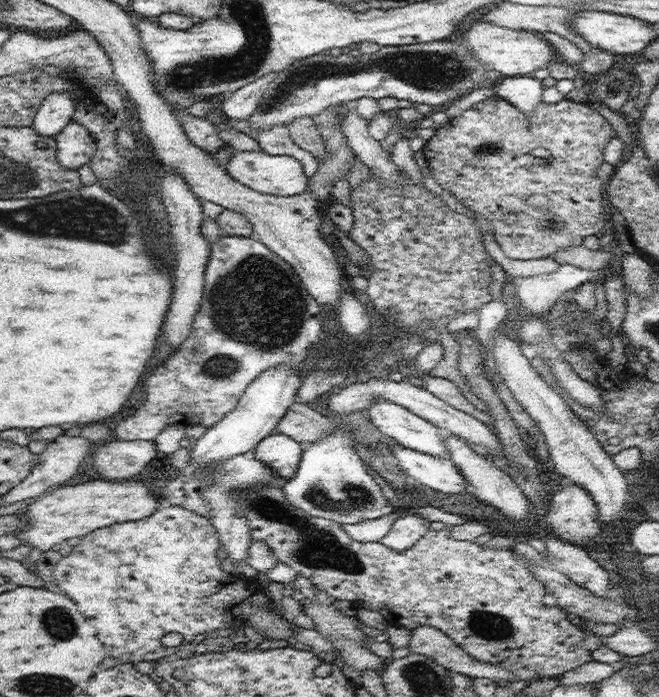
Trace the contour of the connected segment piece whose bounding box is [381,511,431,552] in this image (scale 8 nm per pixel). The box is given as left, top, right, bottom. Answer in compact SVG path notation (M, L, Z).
M404 511L398 516L389 533L381 540L382 544L390 547L393 551L402 552L413 547L430 528L430 520Z

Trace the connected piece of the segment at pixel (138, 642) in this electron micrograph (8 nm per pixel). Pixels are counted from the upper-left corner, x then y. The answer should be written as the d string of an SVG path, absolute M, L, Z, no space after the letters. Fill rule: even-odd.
M163 504L154 512L152 516L135 521L128 521L123 523L114 523L104 528L97 528L89 532L85 537L80 538L80 543L76 545L68 556L63 556L58 560L58 563L52 571L52 578L56 586L62 593L68 595L78 606L78 610L88 618L88 620L97 628L97 637L102 641L103 647L109 656L118 658L122 663L138 664L142 660L156 661L163 656L170 656L174 654L177 649L187 647L197 634L204 632L214 632L214 630L222 630L222 628L232 628L237 632L241 632L243 625L249 622L257 632L263 635L266 639L287 640L294 637L293 626L290 621L287 621L283 616L278 615L272 607L270 599L267 596L267 590L258 584L258 580L244 578L243 576L236 576L226 573L222 569L222 563L218 560L219 536L216 529L211 524L211 520L199 516L197 512L186 510L178 506L170 504ZM168 632L178 632L182 634L183 643L179 648L166 647L162 645L162 636Z

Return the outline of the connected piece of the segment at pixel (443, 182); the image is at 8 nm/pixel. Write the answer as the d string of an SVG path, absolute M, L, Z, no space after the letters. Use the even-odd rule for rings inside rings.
M496 95L449 119L425 143L422 151L438 184L490 222L496 243L506 257L517 260L554 259L556 252L582 246L585 237L602 237L604 233L609 217L604 206L605 182L596 177L596 171L605 162L603 150L614 135L616 132L608 120L589 107L588 102L576 103L568 99L556 103L540 101L536 110L527 117L516 106ZM534 148L548 150L548 158L534 157ZM532 194L548 196L550 203L546 211L534 209L526 203ZM505 212L515 214L512 224L503 221Z

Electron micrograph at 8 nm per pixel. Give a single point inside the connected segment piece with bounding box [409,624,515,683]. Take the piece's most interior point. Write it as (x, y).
(426, 640)

